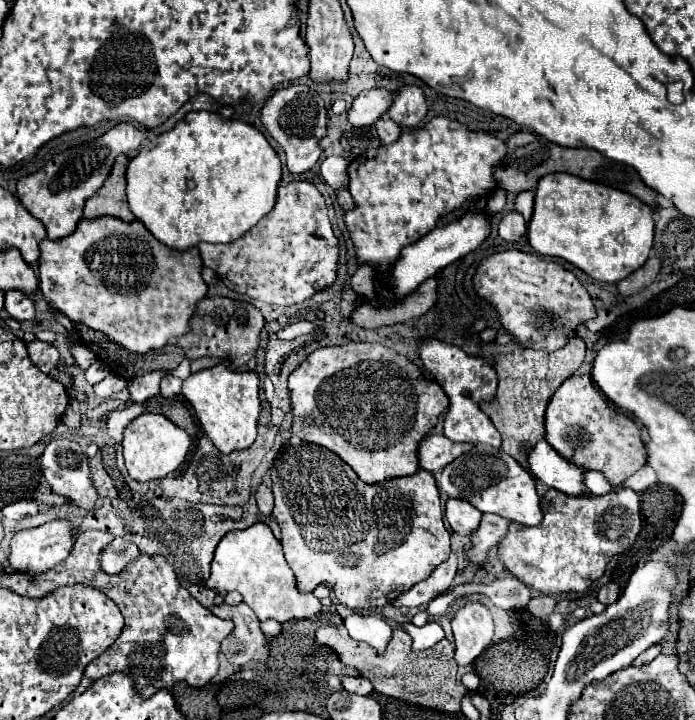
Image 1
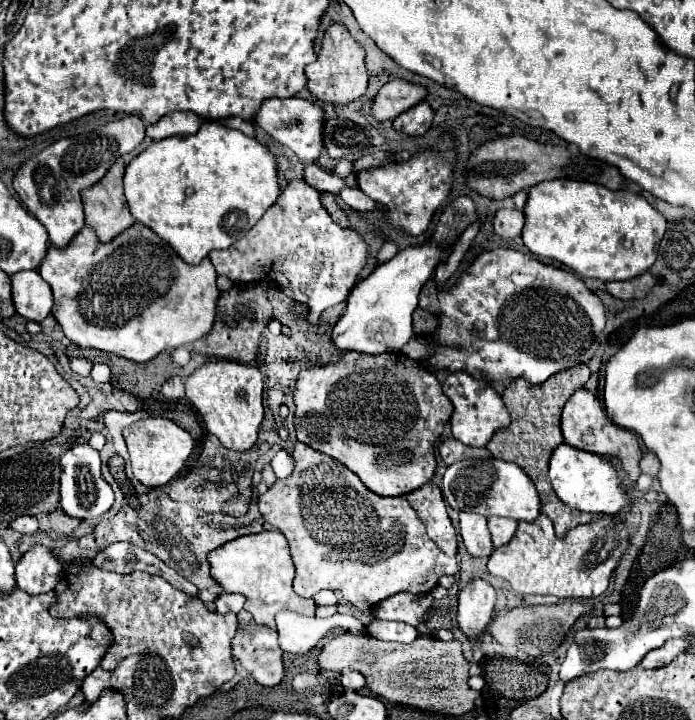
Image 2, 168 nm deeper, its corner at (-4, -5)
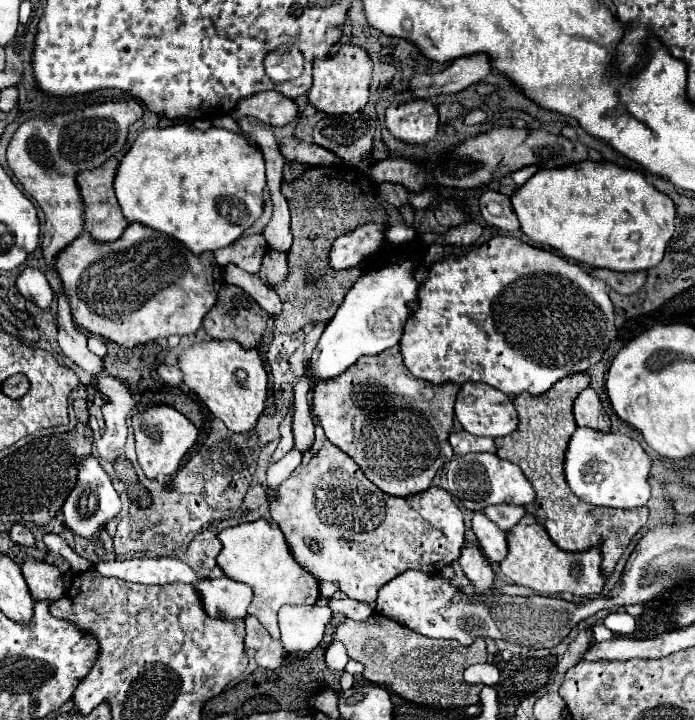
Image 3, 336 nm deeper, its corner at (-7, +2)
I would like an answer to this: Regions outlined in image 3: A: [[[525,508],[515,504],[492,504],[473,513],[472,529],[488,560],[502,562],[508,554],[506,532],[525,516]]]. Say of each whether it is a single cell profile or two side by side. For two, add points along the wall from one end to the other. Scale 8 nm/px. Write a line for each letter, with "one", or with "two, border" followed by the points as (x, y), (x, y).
A: two, border (482, 511), (488, 519), (492, 520), (505, 532)

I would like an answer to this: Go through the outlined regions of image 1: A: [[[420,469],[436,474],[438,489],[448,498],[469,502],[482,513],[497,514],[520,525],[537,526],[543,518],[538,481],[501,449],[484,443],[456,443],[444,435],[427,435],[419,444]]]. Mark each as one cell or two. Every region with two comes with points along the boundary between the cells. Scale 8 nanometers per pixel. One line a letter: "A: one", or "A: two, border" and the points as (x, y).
A: two, border (473, 446), (447, 463), (436, 474)

